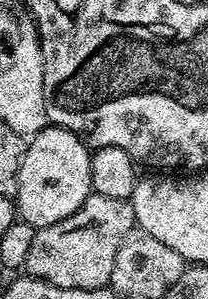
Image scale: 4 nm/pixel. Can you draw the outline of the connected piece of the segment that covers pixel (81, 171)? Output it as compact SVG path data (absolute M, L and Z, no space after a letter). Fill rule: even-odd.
M52 125L41 129L31 141L31 147L25 152L24 166L31 167L31 171L22 176L22 187L19 197L28 201L35 215L29 221L34 228L45 228L48 225L60 224L63 218L70 217L82 208L91 196L92 178L91 164L88 158L83 159L79 154L76 136L62 127ZM61 146L60 153L55 153Z

